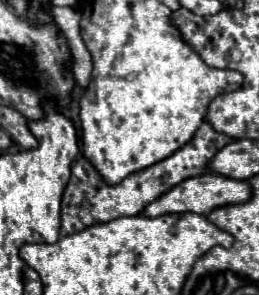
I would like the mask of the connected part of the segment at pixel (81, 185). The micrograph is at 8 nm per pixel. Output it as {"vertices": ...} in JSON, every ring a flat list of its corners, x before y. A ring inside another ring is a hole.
{"vertices":[[204,122,198,128,198,132,194,134,194,138,184,148,180,148,178,152,174,152,166,160,156,162,150,168,144,168,144,170,140,170,136,174,130,174,128,178,124,178,116,186,106,184,86,158,78,158,72,164,72,178,70,178,70,182,68,182,66,190,64,190,64,196,62,196,62,228,60,228,60,234,68,236,68,234,76,234,76,232,84,230,86,224,84,224,82,216,86,216,86,214,92,216,94,224,110,222,112,218,120,218,120,216,136,216,136,214,140,214,150,202,154,202,160,194,168,192,172,186,180,184,184,178,200,176,202,172,206,172,208,160,222,146,226,146,230,142,232,142,230,136,212,130,212,126,208,122]]}

